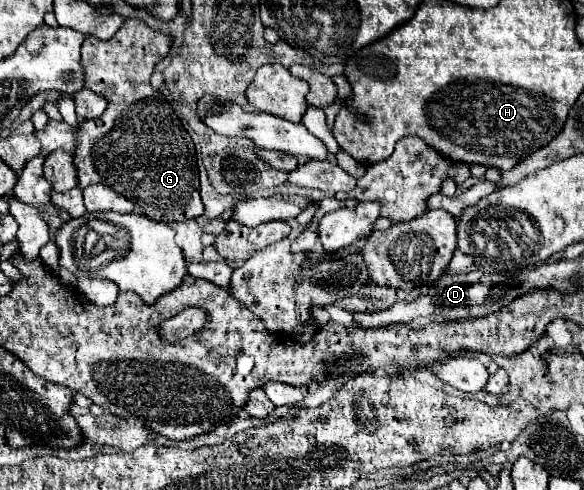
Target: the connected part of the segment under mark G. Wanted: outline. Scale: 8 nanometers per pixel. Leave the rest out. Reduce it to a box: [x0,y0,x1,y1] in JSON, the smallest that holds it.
[74,20,204,222]

